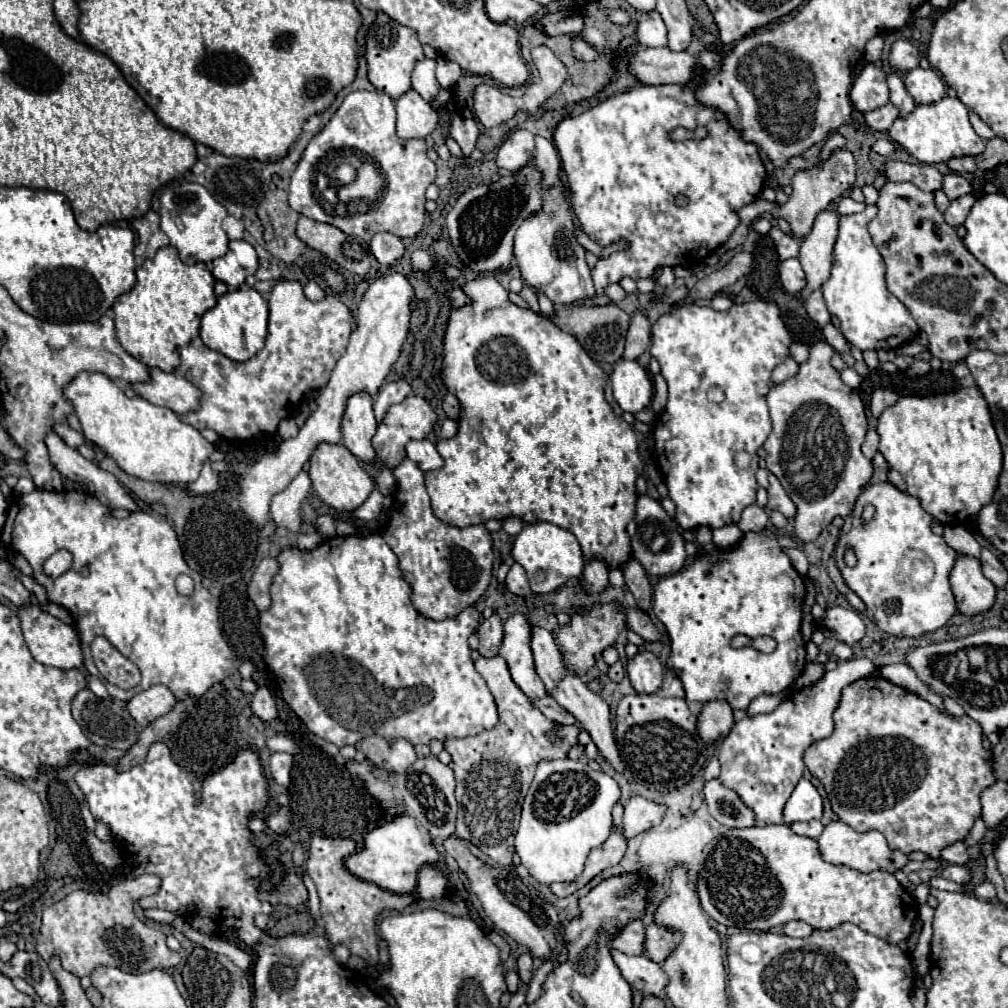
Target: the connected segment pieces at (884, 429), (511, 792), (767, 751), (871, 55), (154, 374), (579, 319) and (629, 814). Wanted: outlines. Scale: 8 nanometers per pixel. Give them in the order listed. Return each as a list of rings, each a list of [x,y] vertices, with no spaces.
[[[978,387],[960,389],[950,395],[934,397],[900,397],[892,407],[884,409],[878,419],[880,453],[886,457],[890,469],[896,469],[908,487],[908,493],[918,497],[924,509],[944,525],[960,525],[978,515],[994,497],[998,475],[1002,469],[1002,449],[992,427],[988,405],[978,393]]]
[[[500,655],[492,659],[480,657],[476,661],[476,671],[494,695],[498,705],[498,723],[480,735],[444,741],[444,749],[452,755],[452,767],[456,773],[456,833],[464,841],[474,843],[494,863],[512,865],[514,833],[518,829],[522,803],[534,779],[536,765],[540,761],[566,759],[568,751],[578,743],[580,729],[576,725],[564,725],[564,741],[550,743],[546,739],[546,731],[552,727],[552,721],[546,719],[542,711],[536,709],[518,689],[508,671],[508,663]]]
[[[848,659],[848,661],[840,661],[836,669],[826,671],[814,685],[804,687],[802,691],[798,691],[794,697],[784,699],[772,713],[760,713],[760,715],[746,715],[742,717],[732,731],[728,733],[728,737],[722,741],[720,745],[720,753],[718,753],[718,761],[722,765],[720,777],[718,781],[736,791],[740,801],[754,813],[756,823],[758,825],[770,825],[770,823],[782,823],[782,811],[784,805],[790,797],[790,793],[794,791],[798,779],[804,773],[804,751],[818,739],[828,737],[834,729],[834,721],[832,721],[832,713],[838,707],[840,701],[840,691],[852,683],[858,681],[862,677],[870,677],[876,671],[876,665],[872,659]]]
[[[876,35],[868,41],[866,45],[866,61],[878,61],[880,55],[882,55],[882,47],[884,47],[884,37],[882,35]]]
[[[150,369],[150,381],[132,387],[150,403],[174,409],[178,415],[196,411],[202,399],[202,391],[194,383],[176,373],[164,373],[160,369]]]
[[[608,303],[602,307],[586,307],[586,305],[570,305],[568,307],[568,315],[566,315],[566,307],[560,307],[556,311],[556,325],[574,335],[578,339],[578,343],[588,351],[588,355],[600,363],[600,365],[614,365],[614,361],[618,361],[618,357],[622,357],[624,353],[624,335],[628,331],[630,325],[630,317],[616,305],[616,303]]]
[[[640,795],[632,797],[624,807],[624,833],[626,837],[634,837],[662,821],[666,813],[666,807],[660,803],[654,803],[650,799],[644,799]]]

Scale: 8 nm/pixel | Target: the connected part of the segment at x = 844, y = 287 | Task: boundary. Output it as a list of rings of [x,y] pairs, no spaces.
[[[866,205],[862,213],[842,215],[834,261],[828,281],[822,285],[826,307],[840,321],[842,335],[858,349],[896,349],[918,335],[918,325],[910,311],[888,291],[884,273],[886,265],[870,239],[868,223],[876,217],[878,207]]]

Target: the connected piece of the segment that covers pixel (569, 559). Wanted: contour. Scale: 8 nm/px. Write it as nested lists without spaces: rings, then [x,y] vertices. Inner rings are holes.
[[[546,521],[526,525],[516,535],[512,555],[526,569],[532,593],[552,593],[552,591],[556,591],[568,579],[580,577],[582,571],[584,571],[584,565],[586,565],[576,537],[570,531],[566,531],[562,527],[556,527],[552,523],[546,523]]]

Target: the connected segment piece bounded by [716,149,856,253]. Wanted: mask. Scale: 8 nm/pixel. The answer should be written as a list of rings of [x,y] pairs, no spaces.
[[[834,149],[832,155],[830,155],[826,161],[820,161],[820,163],[816,163],[816,165],[810,167],[810,169],[800,169],[800,171],[796,171],[794,177],[792,177],[792,189],[794,189],[794,193],[788,197],[788,201],[780,205],[780,203],[776,203],[776,201],[770,203],[770,201],[758,199],[758,201],[742,207],[742,209],[738,211],[740,225],[738,225],[736,231],[730,235],[730,239],[716,249],[716,253],[724,253],[724,251],[728,251],[728,249],[738,247],[738,245],[746,239],[746,235],[748,235],[750,223],[752,223],[756,217],[760,217],[764,211],[770,213],[770,215],[776,217],[776,219],[784,217],[784,219],[790,223],[794,237],[798,237],[798,239],[806,237],[806,235],[810,233],[810,229],[812,229],[812,223],[814,223],[816,215],[818,215],[820,211],[824,211],[832,201],[840,199],[842,193],[846,193],[846,191],[852,189],[852,185],[854,185],[854,181],[856,181],[856,173],[854,173],[854,171],[856,171],[854,157],[852,157],[852,153],[850,153],[848,149]]]

